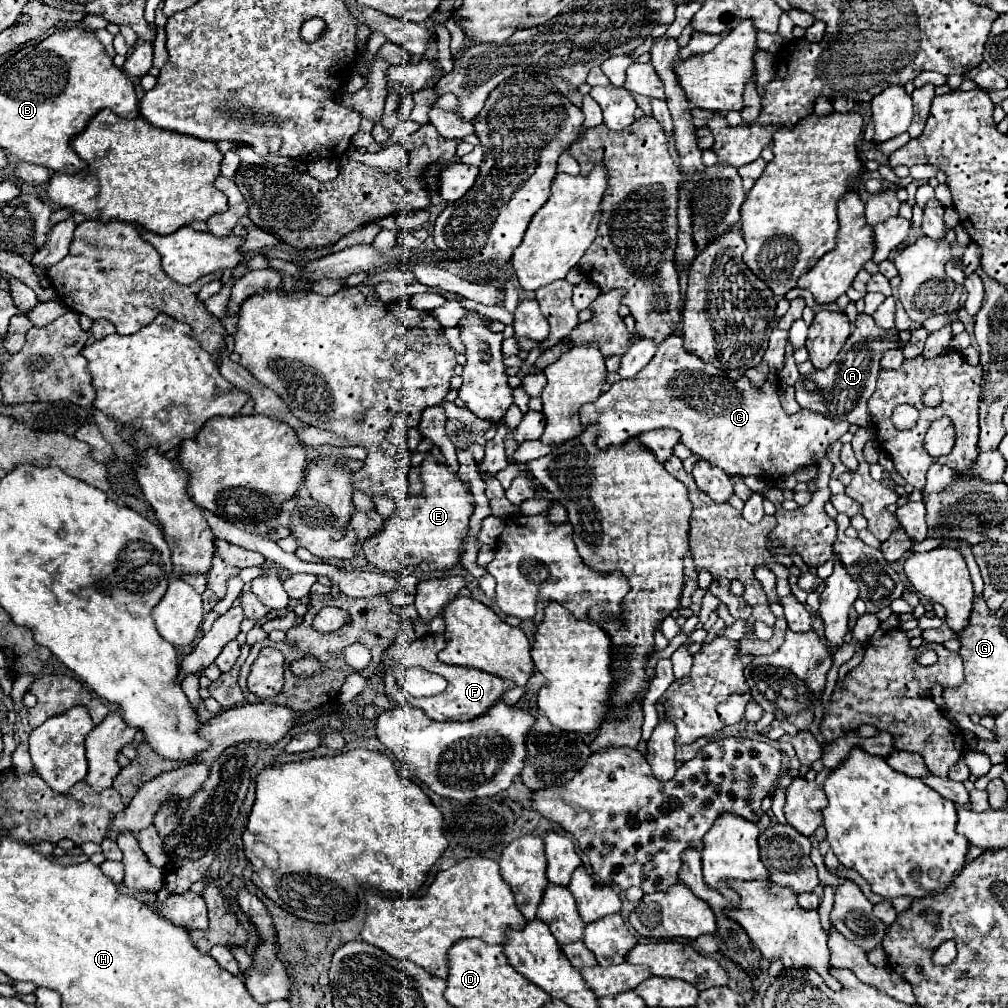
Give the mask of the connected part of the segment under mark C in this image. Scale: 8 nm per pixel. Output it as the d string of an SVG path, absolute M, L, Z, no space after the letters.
M675 334L675 336L669 336L663 344L659 344L653 360L635 378L615 382L609 388L609 392L601 394L591 404L585 404L581 408L581 426L583 430L587 426L597 426L595 444L601 450L615 446L615 444L623 444L629 438L641 432L647 432L647 430L675 428L681 432L681 442L693 454L699 454L711 464L717 464L729 478L731 476L741 476L741 478L757 476L769 482L777 482L801 466L817 464L825 456L825 448L831 442L839 440L849 430L849 422L835 422L811 410L799 410L793 416L785 414L777 392L779 392L779 386L771 382L765 382L757 390L751 386L747 376L743 376L737 382L715 376L709 368L705 368L701 358L687 354L683 350L683 338Z

